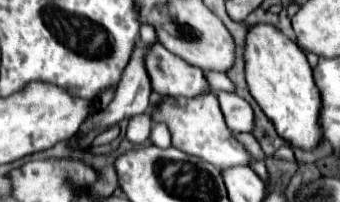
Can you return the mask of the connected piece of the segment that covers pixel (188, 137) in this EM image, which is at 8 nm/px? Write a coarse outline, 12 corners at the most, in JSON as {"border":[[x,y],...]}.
{"border":[[214,91],[150,111],[172,147],[218,169],[252,155],[226,127]]}

